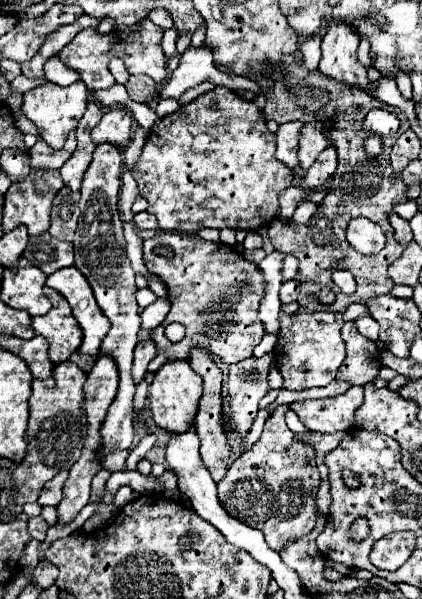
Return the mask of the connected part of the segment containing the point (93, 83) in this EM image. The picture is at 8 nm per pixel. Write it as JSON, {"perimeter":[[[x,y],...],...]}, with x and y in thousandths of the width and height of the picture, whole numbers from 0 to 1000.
{"perimeter":[[[339,32],[329,38],[320,38],[315,45],[301,45],[301,48],[287,48],[282,62],[277,60],[277,48],[258,58],[235,58],[225,48],[201,48],[192,55],[178,58],[178,65],[154,75],[140,88],[140,98],[168,112],[173,119],[187,122],[192,135],[206,142],[211,152],[254,149],[268,142],[268,127],[258,122],[256,109],[258,102],[268,95],[284,95],[291,98],[301,119],[310,125],[329,125],[329,122],[344,122],[353,125],[367,139],[386,139],[400,125],[396,112],[391,112],[391,88],[382,82],[382,65],[389,50],[382,45],[372,45],[367,38],[358,38],[353,32]]]}

